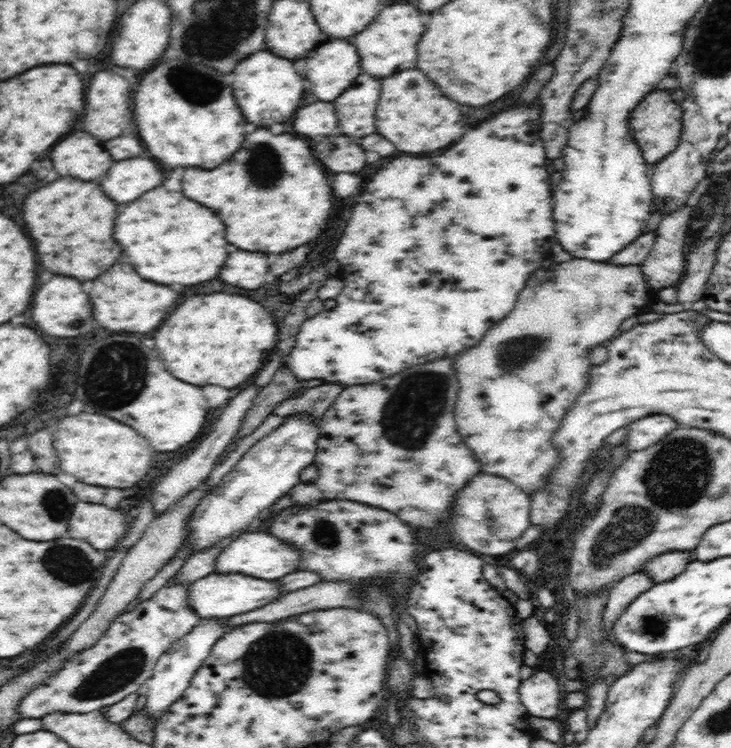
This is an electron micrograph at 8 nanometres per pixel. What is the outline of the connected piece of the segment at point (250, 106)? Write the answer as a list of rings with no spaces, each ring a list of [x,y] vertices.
[[[268,50],[250,54],[244,62],[240,62],[240,66],[236,66],[234,74],[234,96],[238,100],[236,103],[246,116],[245,120],[258,126],[290,120],[302,104],[300,100],[304,96],[304,90],[307,90],[306,80],[298,74],[294,62],[288,58],[280,58]]]

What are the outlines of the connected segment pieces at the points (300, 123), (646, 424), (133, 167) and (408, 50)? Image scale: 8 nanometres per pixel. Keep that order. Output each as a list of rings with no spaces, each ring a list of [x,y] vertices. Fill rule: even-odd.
[[[318,101],[304,105],[296,112],[294,130],[299,136],[318,136],[318,134],[334,134],[338,127],[334,101]]]
[[[663,414],[651,415],[631,423],[628,436],[624,437],[622,447],[628,452],[639,451],[660,442],[677,430],[680,425],[674,418]]]
[[[128,158],[112,164],[112,170],[100,180],[104,192],[116,202],[132,202],[144,192],[160,186],[164,174],[150,158]]]
[[[392,4],[380,10],[378,18],[371,22],[360,34],[354,36],[354,44],[362,58],[364,73],[382,78],[390,77],[400,70],[414,68],[416,62],[416,48],[424,34],[426,26],[422,20],[422,12],[412,4]]]

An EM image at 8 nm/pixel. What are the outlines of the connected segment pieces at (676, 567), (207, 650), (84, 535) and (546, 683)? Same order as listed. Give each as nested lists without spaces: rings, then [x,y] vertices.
[[[664,552],[651,558],[640,572],[648,573],[654,583],[661,583],[684,573],[688,564],[690,564],[689,552]]]
[[[200,618],[200,622],[192,628],[188,632],[186,636],[182,636],[182,638],[178,638],[172,646],[170,646],[169,650],[164,652],[164,654],[160,655],[156,662],[156,666],[154,668],[153,675],[147,679],[144,684],[141,693],[146,696],[146,703],[145,703],[145,712],[153,718],[154,726],[156,722],[162,717],[162,714],[184,694],[184,690],[190,686],[190,682],[192,678],[194,678],[195,672],[203,665],[203,662],[206,660],[206,657],[211,653],[212,646],[215,645],[215,642],[224,634],[227,633],[229,630],[234,630],[234,628],[227,628],[223,624],[223,621],[218,618]]]
[[[78,502],[70,518],[72,538],[86,540],[96,550],[115,549],[121,538],[126,536],[129,519],[122,510],[110,510],[102,504]]]
[[[538,671],[521,681],[518,694],[530,717],[554,719],[563,706],[562,686],[549,671]]]

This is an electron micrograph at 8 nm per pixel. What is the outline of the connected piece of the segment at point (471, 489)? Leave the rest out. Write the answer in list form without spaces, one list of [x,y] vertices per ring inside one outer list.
[[[481,471],[478,474],[474,474],[472,478],[470,478],[470,482],[464,488],[460,488],[458,492],[456,492],[456,496],[454,498],[454,504],[452,504],[452,514],[450,514],[450,525],[452,525],[452,532],[450,534],[444,534],[444,535],[450,535],[450,537],[454,537],[454,542],[456,546],[461,547],[464,546],[465,550],[469,550],[470,552],[474,552],[478,554],[490,554],[492,556],[497,556],[501,554],[509,553],[510,551],[515,549],[516,546],[516,540],[526,532],[526,529],[528,526],[530,526],[530,499],[529,495],[527,495],[519,486],[516,486],[512,481],[509,481],[507,478],[497,477],[492,474],[486,474],[483,471]]]

